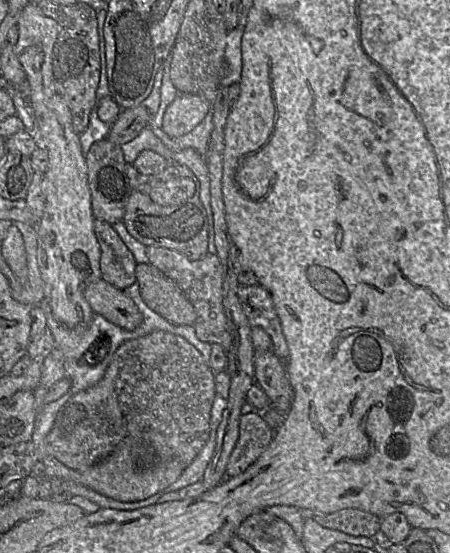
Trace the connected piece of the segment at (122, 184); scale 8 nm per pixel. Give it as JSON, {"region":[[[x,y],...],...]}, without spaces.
{"region":[[[107,139],[92,144],[85,153],[88,185],[91,191],[92,210],[97,219],[111,224],[122,222],[127,202],[137,187],[148,183],[148,177],[125,160],[122,147]]]}

